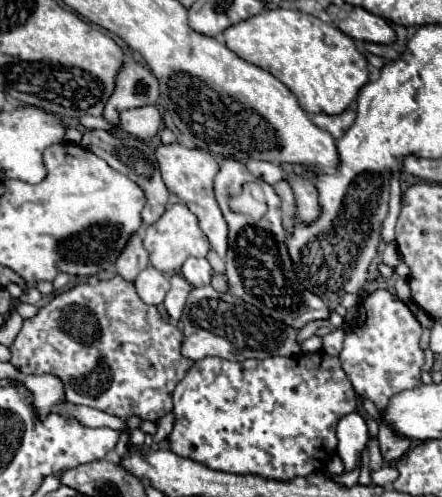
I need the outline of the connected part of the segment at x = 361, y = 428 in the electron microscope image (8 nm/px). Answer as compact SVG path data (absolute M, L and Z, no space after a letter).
M357 411L345 415L337 425L337 439L339 439L337 455L343 461L345 473L349 473L357 467L361 451L365 449L365 445L369 441L365 419Z

